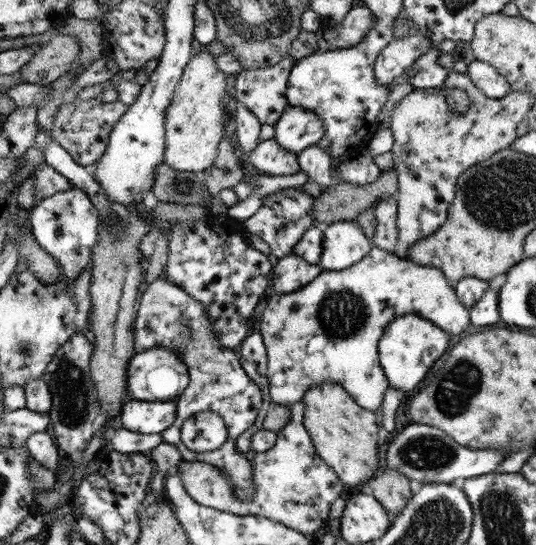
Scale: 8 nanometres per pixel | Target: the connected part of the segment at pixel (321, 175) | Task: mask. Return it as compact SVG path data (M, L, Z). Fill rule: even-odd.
M313 144L309 148L304 148L297 158L301 171L305 172L309 183L318 184L325 189L329 188L333 182L337 183L331 173L335 162L327 150Z

